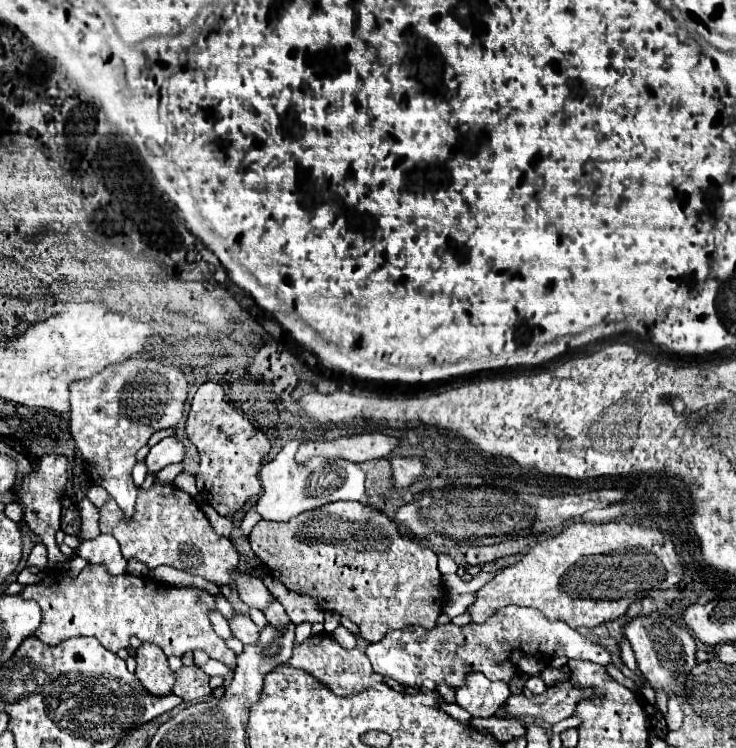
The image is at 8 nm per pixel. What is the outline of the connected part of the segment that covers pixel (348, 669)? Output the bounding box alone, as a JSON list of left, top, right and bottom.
[288,634,384,696]

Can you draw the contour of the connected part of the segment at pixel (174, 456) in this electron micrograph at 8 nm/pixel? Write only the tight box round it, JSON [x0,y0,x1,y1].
[144,438,184,474]

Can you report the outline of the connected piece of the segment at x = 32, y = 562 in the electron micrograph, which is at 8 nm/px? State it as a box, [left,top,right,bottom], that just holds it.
[26,546,48,568]

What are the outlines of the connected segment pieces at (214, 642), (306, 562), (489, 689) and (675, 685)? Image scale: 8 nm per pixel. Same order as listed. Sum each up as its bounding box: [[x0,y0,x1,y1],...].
[[20,564,236,666],[250,502,446,642],[456,672,510,718],[624,614,696,696]]

